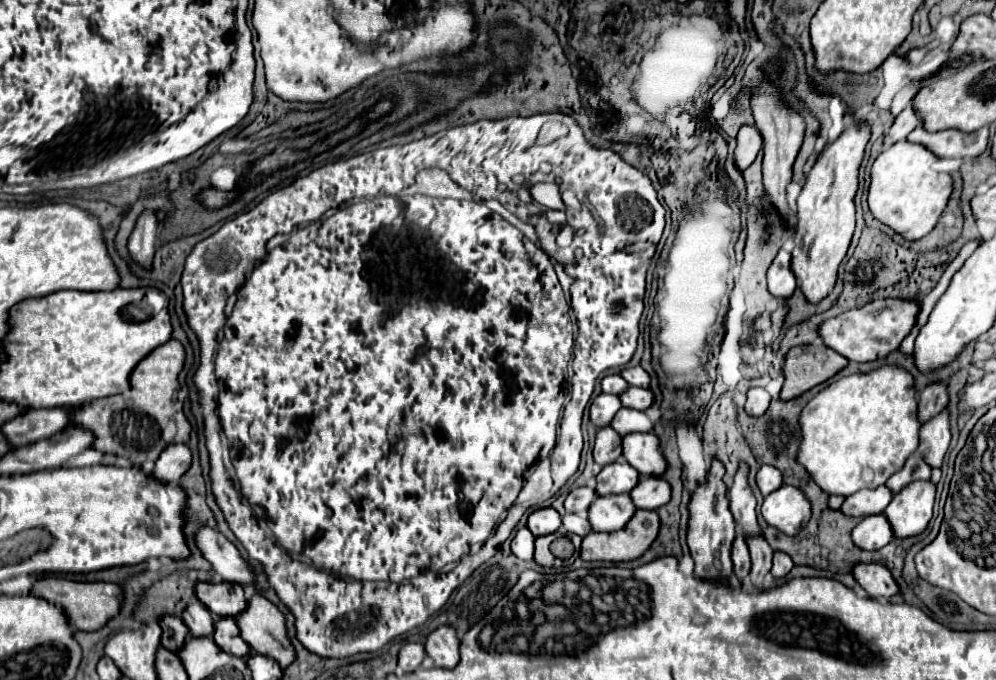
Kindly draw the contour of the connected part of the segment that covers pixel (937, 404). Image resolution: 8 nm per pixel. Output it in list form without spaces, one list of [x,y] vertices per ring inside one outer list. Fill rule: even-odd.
[[[930,383],[918,397],[918,421],[924,425],[944,411],[948,403],[948,391],[944,383]]]

